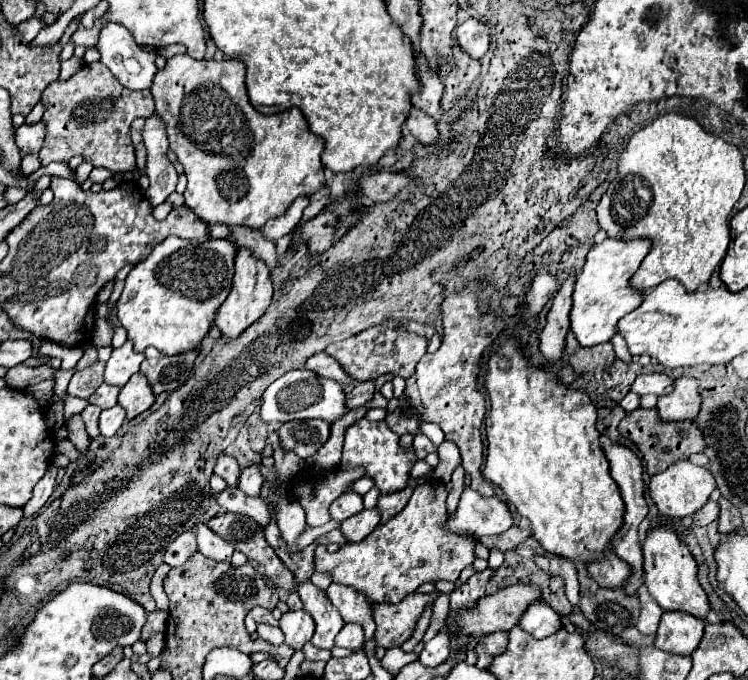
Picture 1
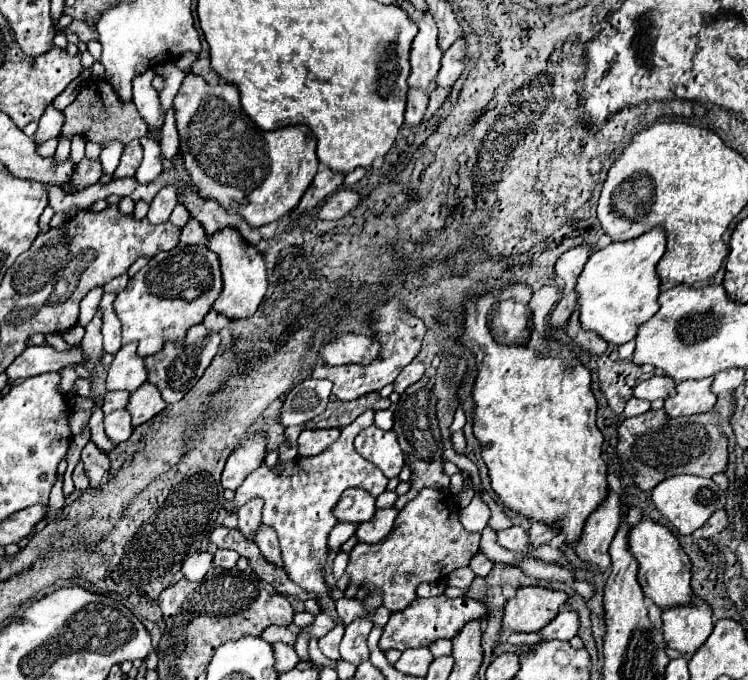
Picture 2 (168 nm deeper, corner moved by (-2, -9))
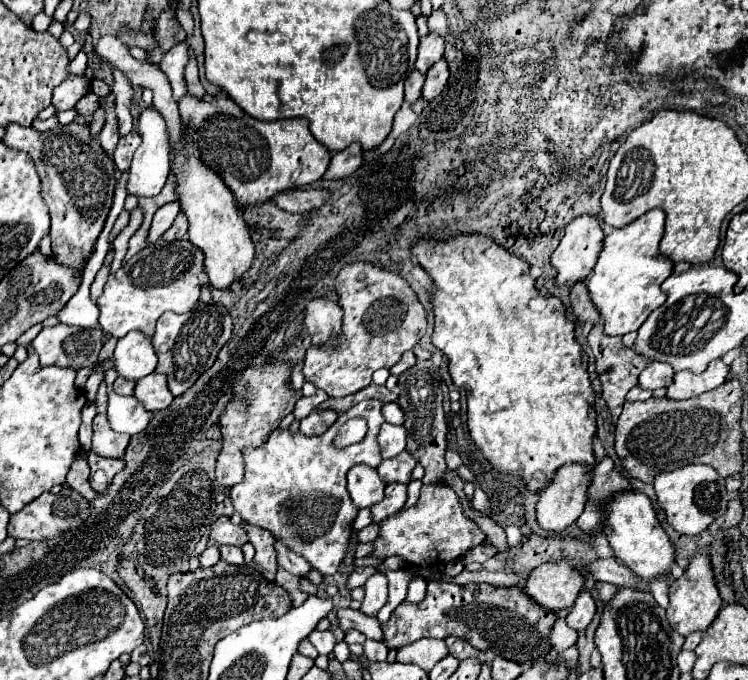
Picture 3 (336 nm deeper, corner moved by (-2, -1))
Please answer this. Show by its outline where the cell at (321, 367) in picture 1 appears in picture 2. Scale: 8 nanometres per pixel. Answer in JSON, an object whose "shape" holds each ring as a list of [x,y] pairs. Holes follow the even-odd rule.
{"shape":[[[397,298],[389,300],[385,306],[375,310],[375,338],[381,340],[383,344],[383,352],[379,354],[379,358],[369,364],[369,366],[357,366],[357,364],[349,364],[349,366],[315,366],[313,368],[313,378],[327,378],[333,382],[333,394],[339,400],[355,400],[367,392],[375,392],[381,390],[383,386],[391,384],[397,374],[419,354],[421,348],[421,340],[425,336],[425,326],[419,318],[411,316],[407,310],[401,308],[401,302]]]}

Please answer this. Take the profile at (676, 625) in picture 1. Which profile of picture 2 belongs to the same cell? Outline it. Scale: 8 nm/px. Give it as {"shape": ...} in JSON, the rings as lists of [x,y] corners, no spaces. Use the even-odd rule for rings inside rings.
{"shape":[[[707,604],[675,606],[663,610],[663,640],[681,654],[693,654],[713,630],[711,608]]]}

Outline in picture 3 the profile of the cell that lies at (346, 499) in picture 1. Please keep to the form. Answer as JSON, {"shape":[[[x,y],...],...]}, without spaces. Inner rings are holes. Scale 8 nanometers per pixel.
{"shape":[[[357,464],[347,474],[347,488],[351,494],[351,500],[359,508],[369,508],[383,500],[385,482],[381,480],[377,468],[371,468],[367,464]]]}

